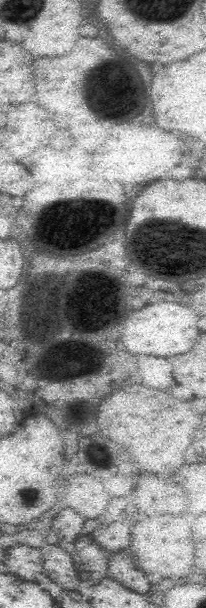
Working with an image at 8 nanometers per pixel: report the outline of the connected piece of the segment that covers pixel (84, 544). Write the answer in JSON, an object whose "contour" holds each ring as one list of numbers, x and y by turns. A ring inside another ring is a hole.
{"contour":[[88,531,78,536,68,548,78,575,86,588,95,586,104,578,110,577,108,574,109,554,92,538]]}

